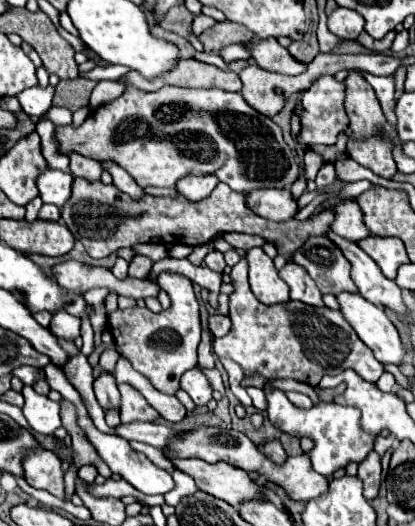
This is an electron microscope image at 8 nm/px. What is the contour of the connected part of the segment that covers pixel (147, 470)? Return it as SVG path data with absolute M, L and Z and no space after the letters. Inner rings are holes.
M76 408L76 412L78 412L80 428L84 430L88 442L94 446L94 450L98 452L98 456L110 466L110 470L112 470L114 474L120 474L124 480L128 480L136 490L140 490L140 492L144 492L144 494L166 494L168 490L174 488L172 476L170 476L166 470L156 468L144 454L132 450L130 444L128 444L128 440L124 440L124 438L120 438L120 436L114 436L114 434L104 434L104 432L100 432L100 430L92 424L92 420L90 420L86 408L82 408L82 410Z

